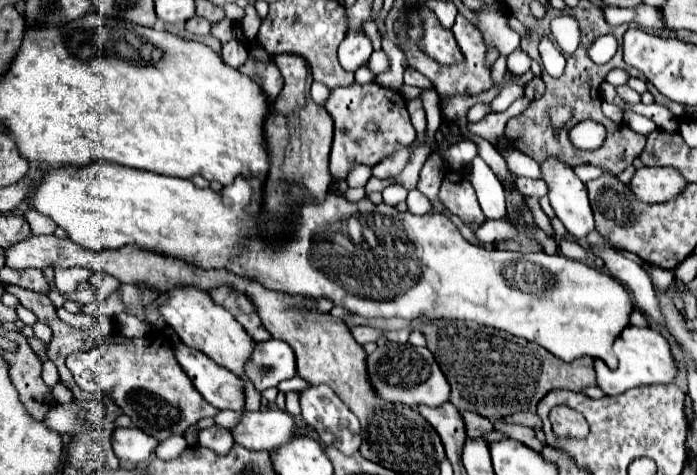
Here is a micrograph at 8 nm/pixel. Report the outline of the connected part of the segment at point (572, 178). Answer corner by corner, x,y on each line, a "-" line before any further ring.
548,159
540,169
542,179
548,183
548,199
556,217
574,239
586,239
594,231
586,185
574,175
572,167
558,159

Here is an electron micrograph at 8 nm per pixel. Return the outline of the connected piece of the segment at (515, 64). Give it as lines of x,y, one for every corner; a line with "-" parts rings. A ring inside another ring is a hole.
522,49
508,55
508,71
512,71
514,75
522,75
528,69
530,69
530,57

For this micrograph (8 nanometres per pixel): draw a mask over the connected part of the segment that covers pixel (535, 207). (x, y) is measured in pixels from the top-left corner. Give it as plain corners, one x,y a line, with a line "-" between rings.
528,197
526,201
528,201
528,207
532,209
532,215
534,215
534,219
536,219
536,225
538,225
538,227
548,235
548,237
554,237
554,229
552,229
552,225
550,225
550,219
548,219
546,213
540,209
538,199

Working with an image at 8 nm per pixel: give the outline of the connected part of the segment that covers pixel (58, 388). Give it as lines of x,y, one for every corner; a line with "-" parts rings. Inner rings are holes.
58,381
58,383
54,385
52,393
54,393
54,397
56,397
56,401
58,401
58,403
70,403
70,401
74,399
72,391
70,391
62,381

